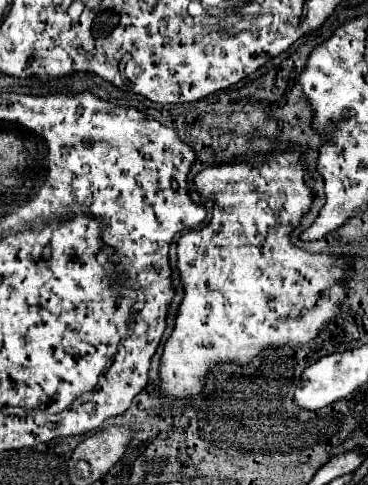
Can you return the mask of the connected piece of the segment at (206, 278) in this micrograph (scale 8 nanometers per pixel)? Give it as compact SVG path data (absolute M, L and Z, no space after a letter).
M293 147L293 149L279 151L279 153L273 153L273 155L267 155L267 157L255 157L249 163L235 165L235 167L233 165L207 167L195 177L197 191L203 197L215 199L215 205L213 205L209 225L205 225L201 231L193 231L182 235L179 238L179 243L177 243L177 267L181 271L181 281L185 285L185 297L183 297L183 303L181 303L177 319L175 319L175 329L173 329L171 337L167 339L167 343L165 343L165 351L163 351L163 357L161 357L161 383L163 383L163 401L165 403L169 403L173 399L185 399L185 397L197 395L201 391L201 387L205 385L205 375L217 363L233 359L233 361L239 361L243 365L243 363L249 363L253 357L257 357L263 349L267 349L271 345L277 347L277 345L283 345L283 343L289 343L289 345L309 343L319 335L319 329L327 327L327 323L333 321L333 317L337 317L339 301L343 299L343 293L345 293L345 287L339 281L343 279L343 273L347 273L347 267L345 267L347 257L339 257L335 253L311 255L307 251L295 249L291 245L291 239L289 239L291 231L299 225L301 217L309 211L309 207L313 203L311 189L303 181L303 165L301 165L301 159L299 159L303 155L303 151L305 151L305 147Z

